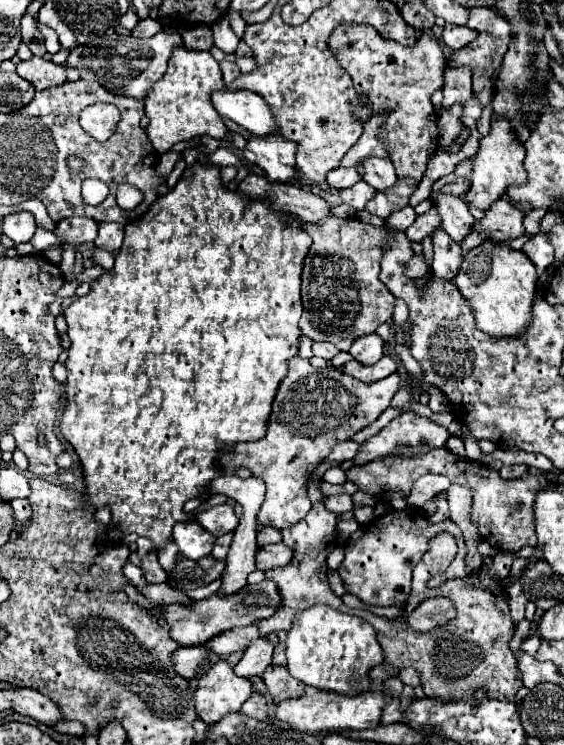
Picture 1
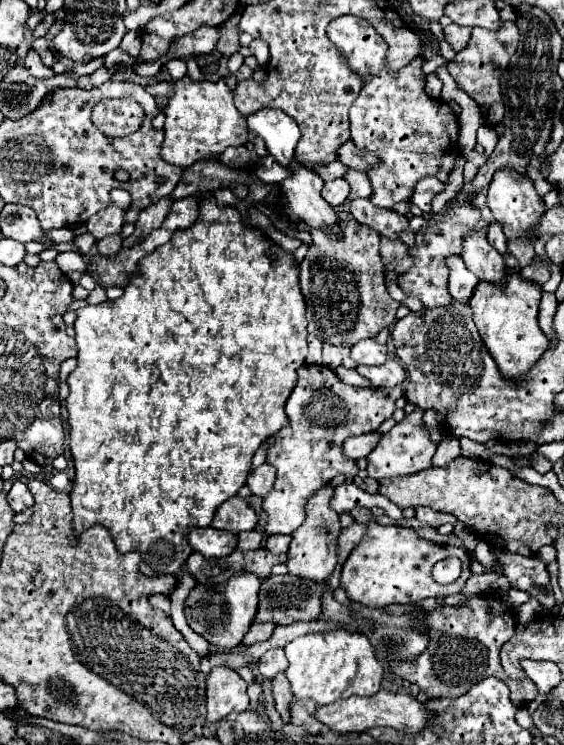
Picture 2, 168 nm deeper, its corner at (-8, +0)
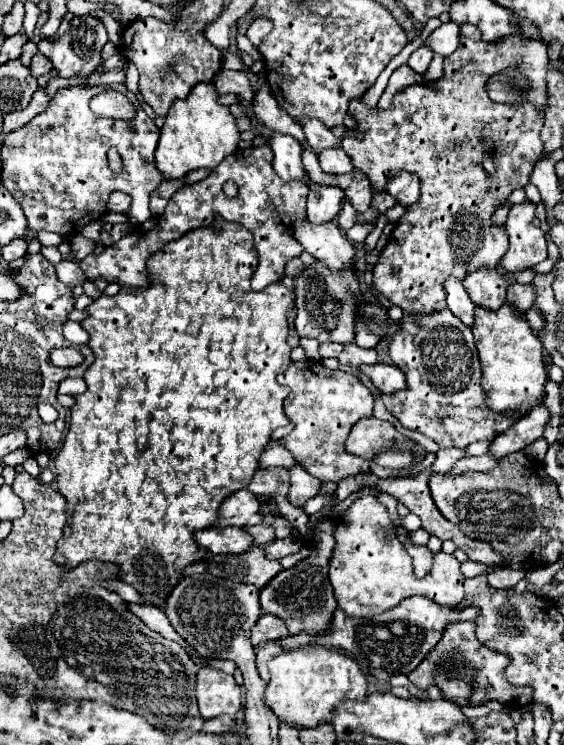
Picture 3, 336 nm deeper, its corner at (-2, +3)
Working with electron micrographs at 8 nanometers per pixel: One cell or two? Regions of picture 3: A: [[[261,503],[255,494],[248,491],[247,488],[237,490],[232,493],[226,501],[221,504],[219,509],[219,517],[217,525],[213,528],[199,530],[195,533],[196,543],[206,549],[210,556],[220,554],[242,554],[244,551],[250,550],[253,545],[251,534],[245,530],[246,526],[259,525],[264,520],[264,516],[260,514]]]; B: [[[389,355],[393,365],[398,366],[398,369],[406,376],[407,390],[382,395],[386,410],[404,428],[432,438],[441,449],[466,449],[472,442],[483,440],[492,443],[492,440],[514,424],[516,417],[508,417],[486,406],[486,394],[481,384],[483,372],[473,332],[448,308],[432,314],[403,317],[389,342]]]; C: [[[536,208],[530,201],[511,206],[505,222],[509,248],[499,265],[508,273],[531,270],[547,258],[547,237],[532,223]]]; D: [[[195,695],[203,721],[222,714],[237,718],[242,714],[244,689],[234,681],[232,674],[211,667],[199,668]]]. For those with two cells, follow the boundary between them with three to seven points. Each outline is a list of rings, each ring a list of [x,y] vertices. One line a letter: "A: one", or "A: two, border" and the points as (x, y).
A: two, border (216, 525), (230, 526), (244, 528)
B: one
C: one
D: one

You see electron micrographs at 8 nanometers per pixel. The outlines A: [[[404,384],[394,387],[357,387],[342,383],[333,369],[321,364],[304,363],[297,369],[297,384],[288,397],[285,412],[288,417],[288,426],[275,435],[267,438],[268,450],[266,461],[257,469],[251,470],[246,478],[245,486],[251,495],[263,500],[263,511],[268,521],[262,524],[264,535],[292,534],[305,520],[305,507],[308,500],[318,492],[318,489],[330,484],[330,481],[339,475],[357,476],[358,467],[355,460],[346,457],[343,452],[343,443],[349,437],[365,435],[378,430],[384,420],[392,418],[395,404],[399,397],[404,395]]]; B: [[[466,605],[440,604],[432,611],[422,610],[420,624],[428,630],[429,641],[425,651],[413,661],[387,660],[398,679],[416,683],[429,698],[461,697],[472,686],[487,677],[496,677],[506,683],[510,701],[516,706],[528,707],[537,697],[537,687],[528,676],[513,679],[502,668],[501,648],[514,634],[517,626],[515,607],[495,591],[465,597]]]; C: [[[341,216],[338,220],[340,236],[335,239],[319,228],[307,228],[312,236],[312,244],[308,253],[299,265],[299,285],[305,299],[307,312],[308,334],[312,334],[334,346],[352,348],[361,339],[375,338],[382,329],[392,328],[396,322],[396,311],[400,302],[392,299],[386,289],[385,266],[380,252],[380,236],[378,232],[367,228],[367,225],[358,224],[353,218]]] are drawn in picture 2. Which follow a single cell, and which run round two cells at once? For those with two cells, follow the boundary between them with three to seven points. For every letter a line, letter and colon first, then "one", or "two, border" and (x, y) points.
A: two, border (265, 463), (267, 462), (275, 470), (275, 477), (271, 489), (263, 499)
B: one
C: one

